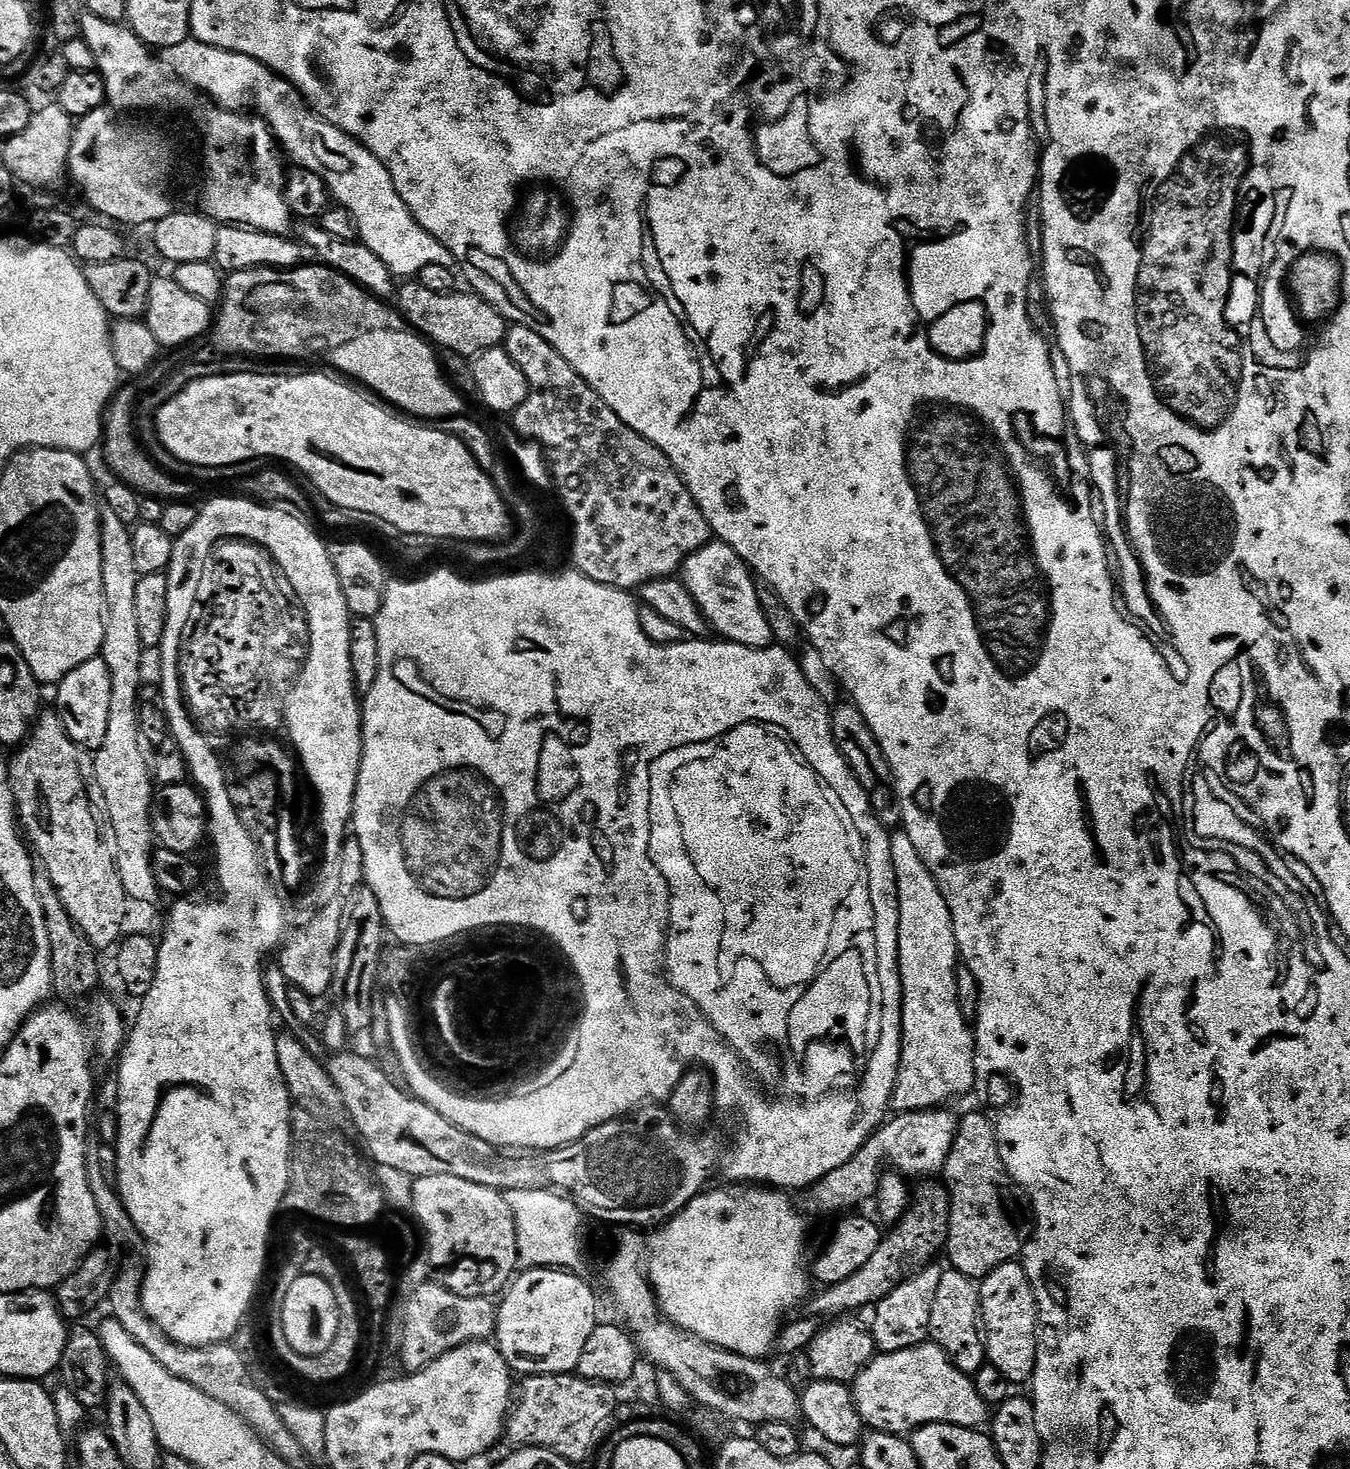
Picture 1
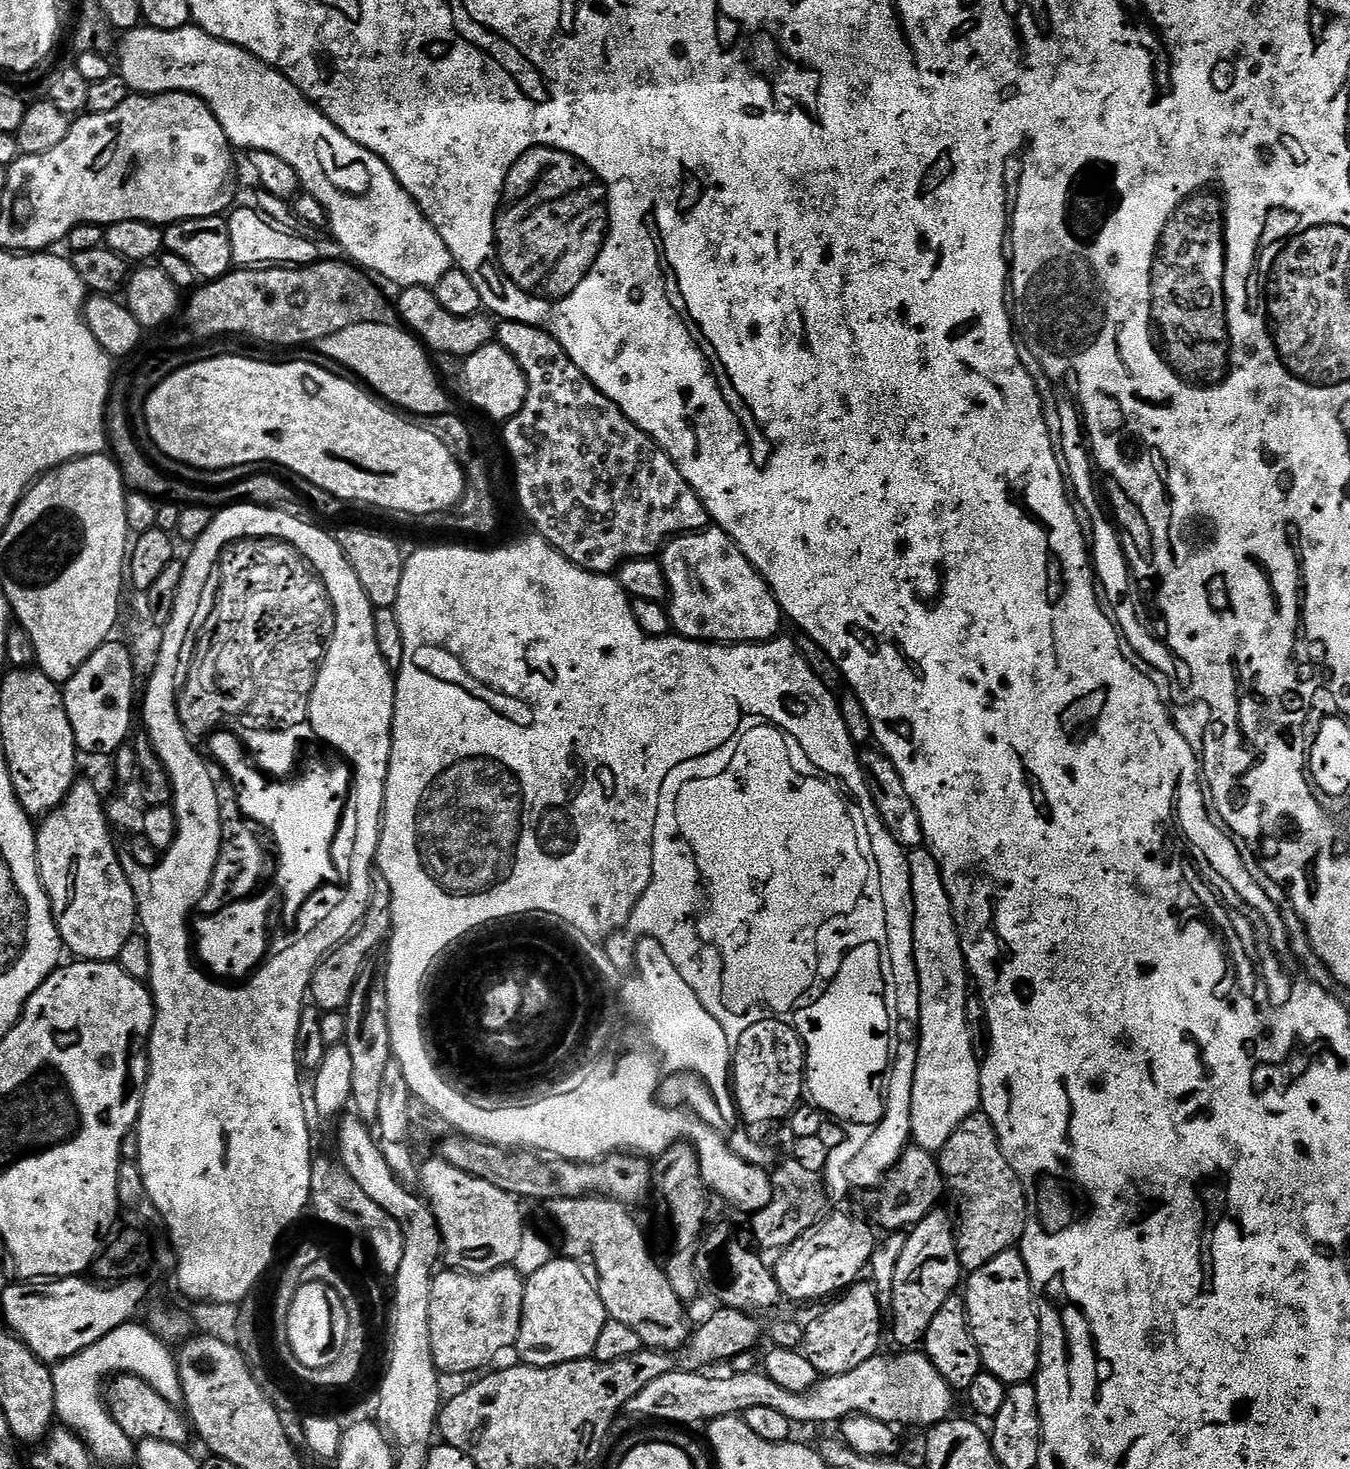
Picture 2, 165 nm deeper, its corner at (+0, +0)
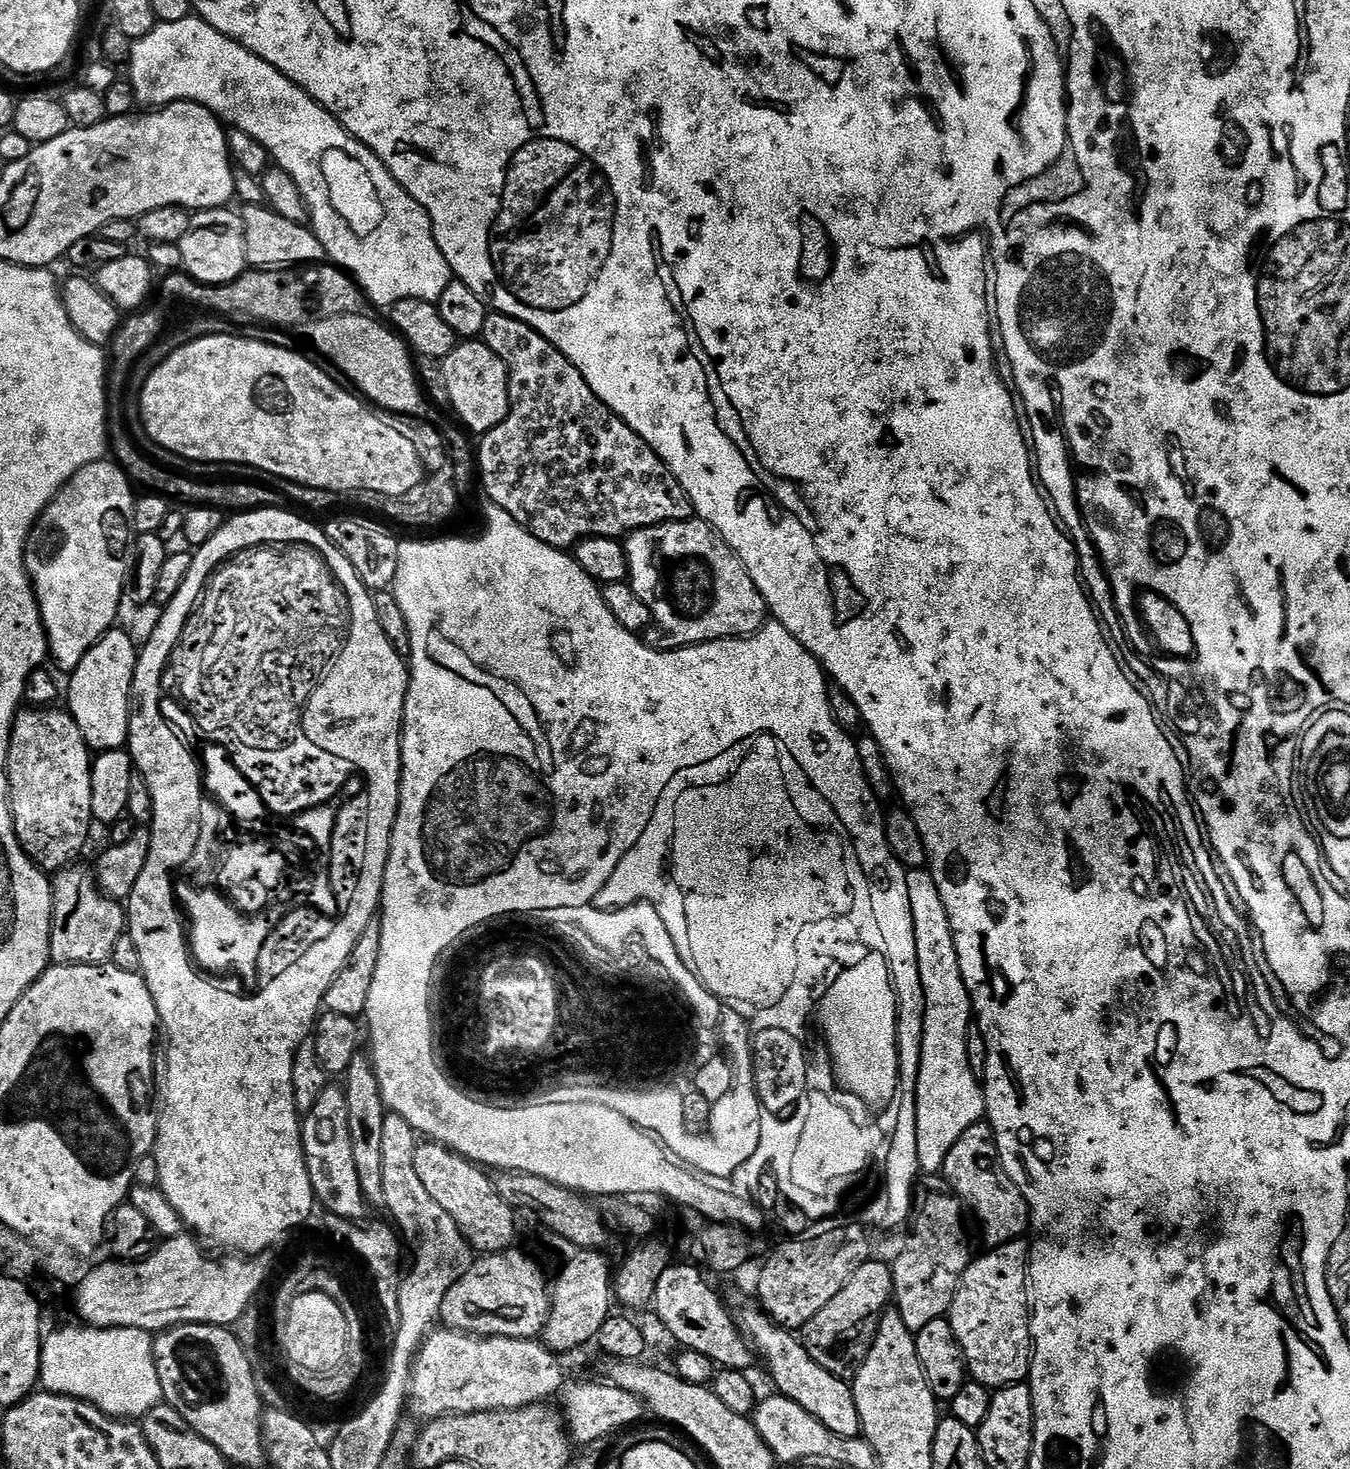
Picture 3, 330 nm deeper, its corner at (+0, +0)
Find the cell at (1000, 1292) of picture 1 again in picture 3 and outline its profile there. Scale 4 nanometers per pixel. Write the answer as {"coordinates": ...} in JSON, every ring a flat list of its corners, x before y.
{"coordinates":[[1023,1239,1011,1240,997,1248,987,1249,983,1254,969,1263,968,1269,964,1271,960,1278,960,1287,956,1289,954,1298,952,1299,952,1307,950,1309,950,1319,952,1321,952,1329,958,1338,960,1348,964,1351,964,1362,968,1366,968,1376,977,1384,984,1384,988,1389,995,1390,997,1388,1005,1388,1011,1384,1023,1384,1029,1379,1030,1365,1032,1363,1032,1325,1030,1323,1030,1296,1029,1296,1029,1282,1028,1282,1028,1254,1030,1248]]}

